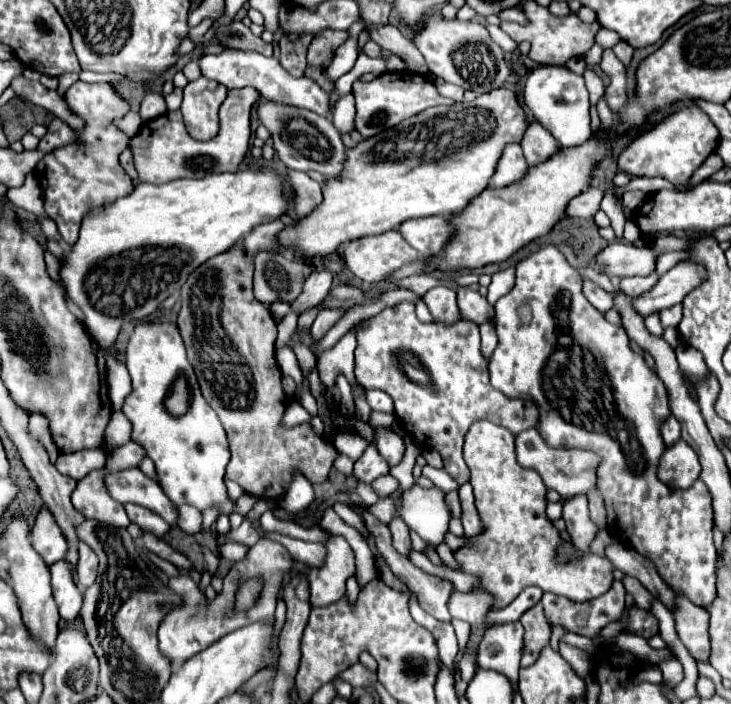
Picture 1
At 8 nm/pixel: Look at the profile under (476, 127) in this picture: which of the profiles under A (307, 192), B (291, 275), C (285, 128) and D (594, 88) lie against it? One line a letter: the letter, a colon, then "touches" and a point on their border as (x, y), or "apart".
A: touches (315, 206)
B: touches (299, 258)
C: touches (342, 169)
D: apart

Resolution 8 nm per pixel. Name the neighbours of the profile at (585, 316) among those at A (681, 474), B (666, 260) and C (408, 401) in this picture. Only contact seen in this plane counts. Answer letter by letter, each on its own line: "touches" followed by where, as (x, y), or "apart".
A: touches (665, 483)
B: apart
C: touches (510, 397)

